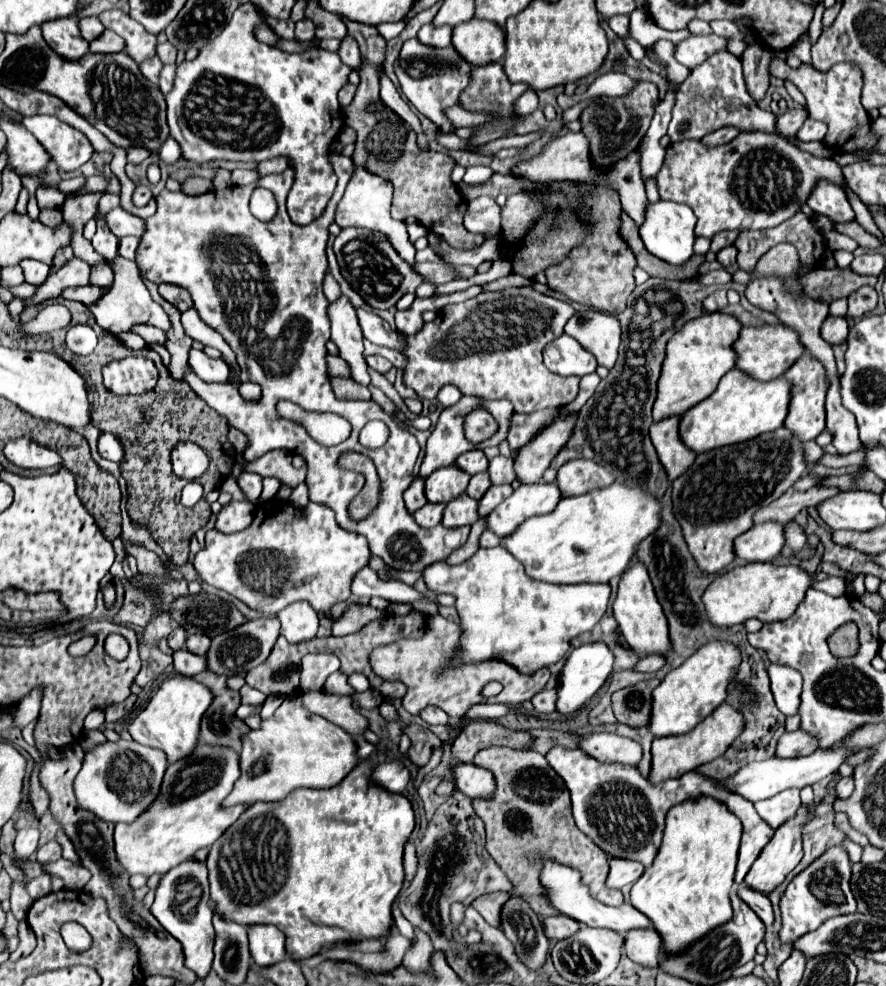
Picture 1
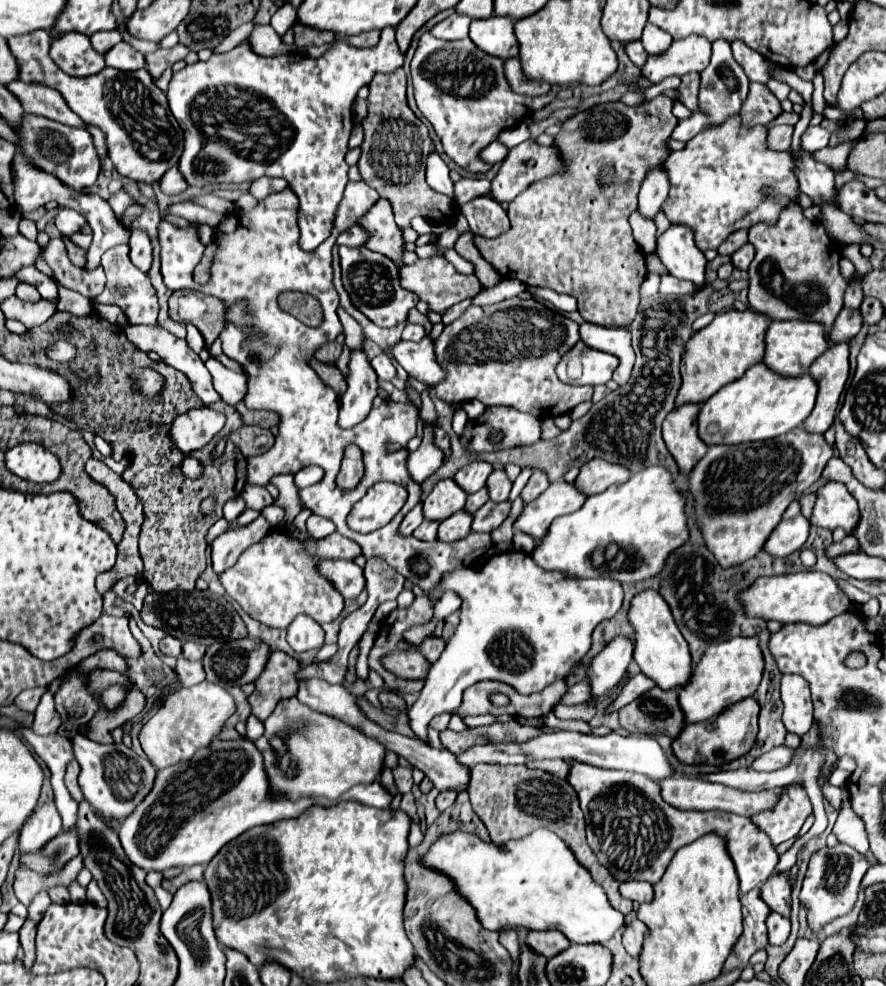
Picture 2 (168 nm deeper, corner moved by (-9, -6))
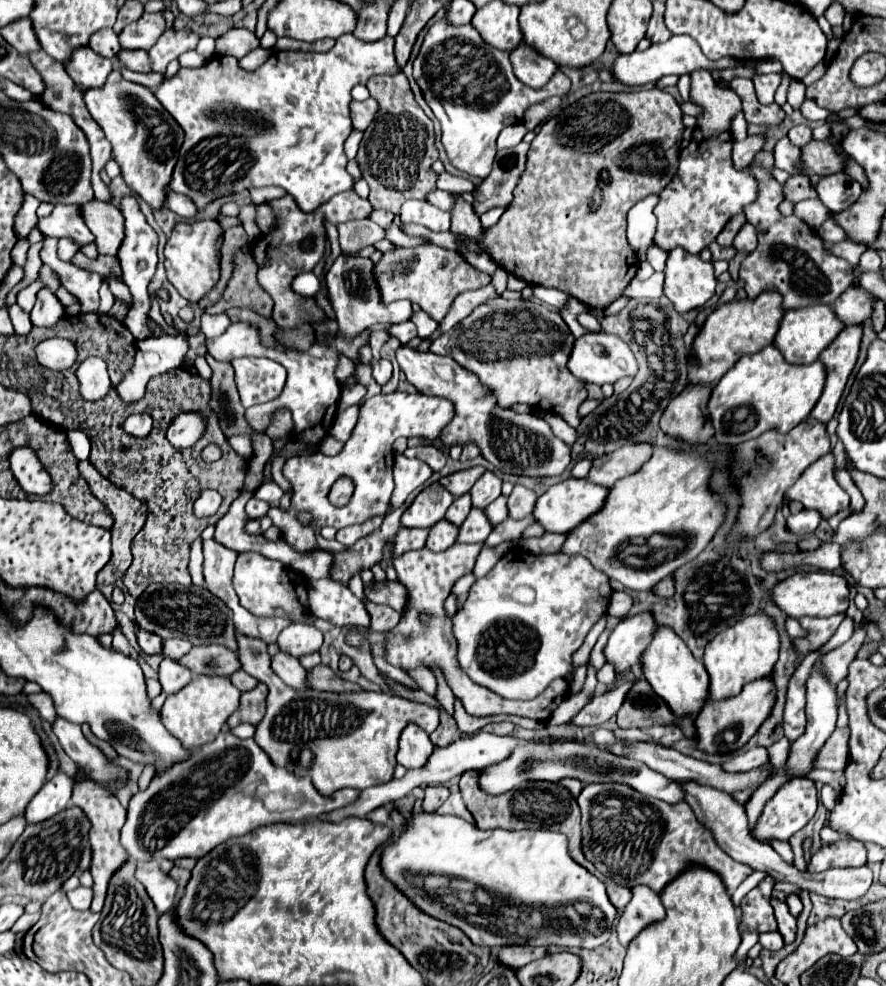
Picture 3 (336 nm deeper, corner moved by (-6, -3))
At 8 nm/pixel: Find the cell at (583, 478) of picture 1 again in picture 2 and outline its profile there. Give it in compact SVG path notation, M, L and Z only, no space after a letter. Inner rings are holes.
M591 460L581 468L575 484L579 486L579 490L591 496L607 490L611 484L623 484L627 480L629 480L629 468L605 460Z

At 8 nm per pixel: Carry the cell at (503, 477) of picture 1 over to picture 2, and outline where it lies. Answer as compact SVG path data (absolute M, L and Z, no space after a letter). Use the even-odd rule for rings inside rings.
M503 468L493 470L491 476L487 478L487 484L485 486L489 490L489 500L493 500L493 502L507 500L509 490L511 490L511 482L509 482L509 478L507 478L507 474L505 474Z

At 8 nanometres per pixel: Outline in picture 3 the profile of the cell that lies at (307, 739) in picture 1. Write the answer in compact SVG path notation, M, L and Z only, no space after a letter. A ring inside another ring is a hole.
M238 635L238 653L242 669L268 685L266 715L256 727L254 741L276 767L284 767L294 775L308 775L322 795L332 795L344 787L362 791L390 781L396 767L398 737L406 723L416 721L426 733L438 727L440 711L426 703L410 703L408 699L374 691L342 695L316 689L294 691L270 669L266 643L260 639Z

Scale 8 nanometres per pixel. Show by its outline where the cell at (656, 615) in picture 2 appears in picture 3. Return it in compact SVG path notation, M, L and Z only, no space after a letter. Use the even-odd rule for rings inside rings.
M658 625L654 631L654 637L646 651L642 653L642 671L646 681L654 687L666 703L670 703L670 709L676 715L684 713L698 713L702 705L706 703L706 691L708 691L708 675L702 665L702 661L694 659L686 643L668 627L668 625Z

